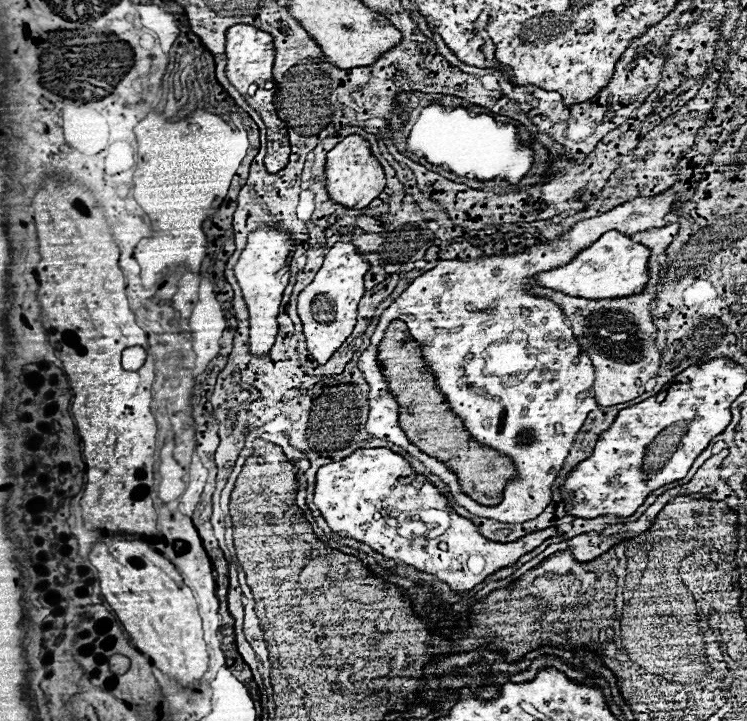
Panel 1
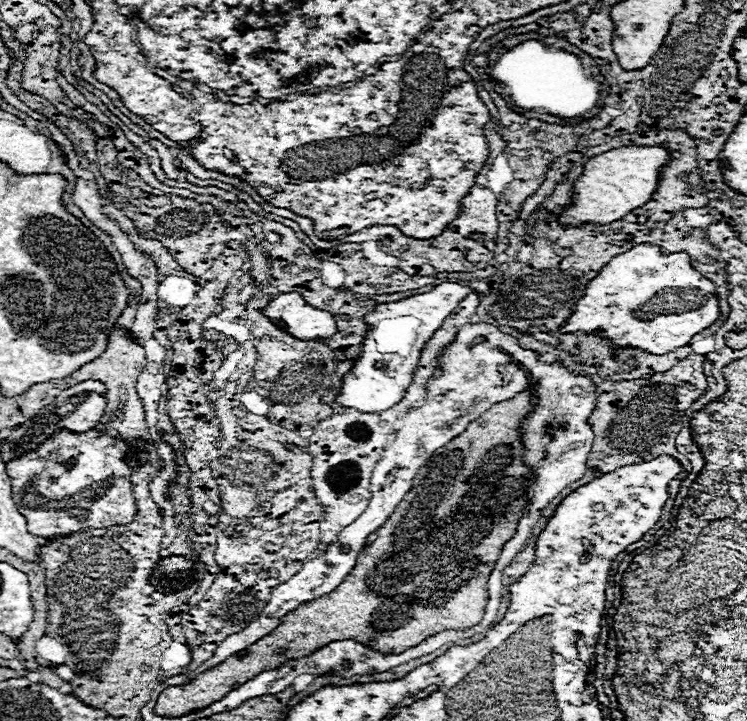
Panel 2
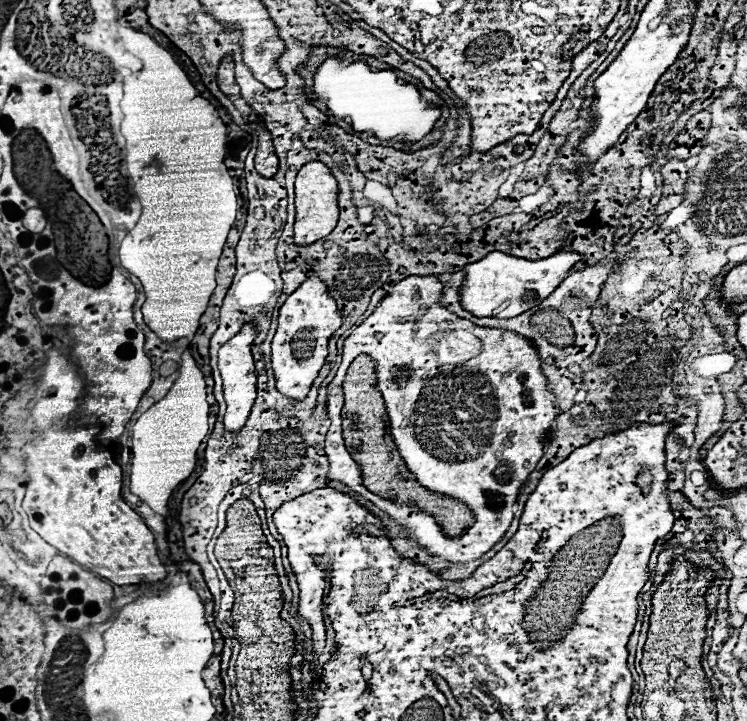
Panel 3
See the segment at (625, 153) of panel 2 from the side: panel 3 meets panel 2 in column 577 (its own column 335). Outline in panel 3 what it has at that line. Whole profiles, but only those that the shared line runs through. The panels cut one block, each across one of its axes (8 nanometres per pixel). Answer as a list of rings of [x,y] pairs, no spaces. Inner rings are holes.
[[[314,160],[300,168],[296,176],[296,222],[294,222],[294,244],[308,246],[328,236],[338,222],[338,184],[330,174],[330,168]]]

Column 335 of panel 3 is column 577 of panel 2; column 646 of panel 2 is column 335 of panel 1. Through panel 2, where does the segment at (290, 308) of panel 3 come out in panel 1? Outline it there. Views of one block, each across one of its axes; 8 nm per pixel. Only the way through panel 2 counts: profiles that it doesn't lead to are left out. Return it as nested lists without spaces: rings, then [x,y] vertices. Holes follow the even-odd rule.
[[[336,242],[326,258],[322,268],[310,286],[306,286],[298,296],[298,314],[304,322],[304,336],[310,354],[326,364],[328,358],[342,346],[342,342],[352,334],[358,318],[358,302],[364,296],[364,274],[370,270],[368,260],[358,254],[352,242]]]

